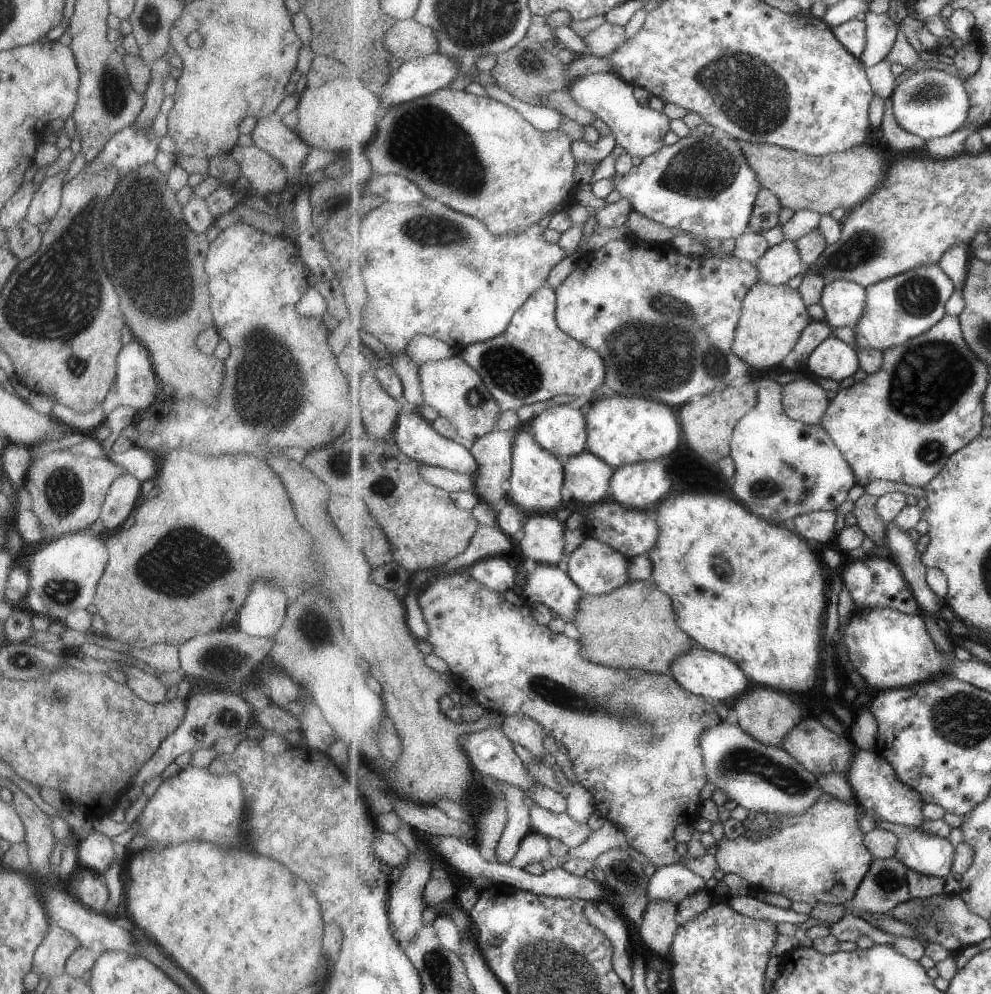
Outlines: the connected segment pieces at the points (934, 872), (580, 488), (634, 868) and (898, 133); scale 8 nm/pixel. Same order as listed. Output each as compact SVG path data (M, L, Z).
M915 828L900 840L895 857L908 870L926 876L949 878L957 850L951 840Z
M586 451L565 463L565 469L565 488L575 500L589 506L609 500L615 467Z
M612 848L597 856L594 860L573 858L573 860L567 861L563 868L581 877L585 877L585 874L589 871L595 872L596 869L600 869L608 876L607 887L615 888L626 900L626 904L623 906L621 912L623 912L631 922L635 923L638 928L643 925L644 912L646 911L647 904L649 904L646 889L648 888L650 878L646 874L645 866L639 864L627 850Z
M888 97L884 100L885 114L883 114L883 122L881 122L880 129L882 130L888 147L898 152L913 149L926 149L923 139L912 133L905 132L898 127L892 114L891 98Z

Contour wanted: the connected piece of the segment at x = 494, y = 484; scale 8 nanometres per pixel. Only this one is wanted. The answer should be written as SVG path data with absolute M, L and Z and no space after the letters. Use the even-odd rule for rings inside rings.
M521 425L511 428L511 430L493 432L477 440L477 443L470 445L470 450L480 467L480 474L475 478L476 492L482 500L490 505L495 514L498 514L505 503L509 502L507 491L514 468L514 447L522 426L527 427Z

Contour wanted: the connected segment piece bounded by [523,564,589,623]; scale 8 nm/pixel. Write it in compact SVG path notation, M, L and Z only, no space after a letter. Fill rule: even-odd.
M539 564L527 576L523 597L529 604L542 603L565 622L575 623L587 595L571 579L565 566Z

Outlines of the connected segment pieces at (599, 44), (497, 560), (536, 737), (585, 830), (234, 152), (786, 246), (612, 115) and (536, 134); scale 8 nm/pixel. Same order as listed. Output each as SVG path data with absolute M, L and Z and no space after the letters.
M606 21L602 25L584 40L590 47L591 55L606 58L626 42L628 33L626 26L615 26L615 24L609 24Z
M508 556L489 557L471 567L471 576L485 589L505 593L516 586L517 570L512 567L513 562Z
M522 713L507 715L502 728L513 743L521 744L535 757L542 753L545 756L543 738L547 731L535 718Z
M536 805L530 813L532 832L538 832L549 839L556 839L570 848L581 846L591 836L591 826L577 823L567 813L555 813Z
M236 145L229 153L257 196L266 198L275 192L279 194L287 186L284 169L262 149Z
M783 241L772 247L757 264L760 270L760 281L780 286L795 276L804 276L806 264L803 263L795 241Z
M592 73L574 77L565 91L582 108L592 111L607 124L625 152L643 160L666 146L664 139L671 131L671 119L664 112L655 112L649 106L641 106L633 94L634 87L614 73Z
M446 87L431 94L429 97L425 96L424 98L419 98L389 109L384 116L381 116L381 120L378 123L378 132L367 147L367 156L371 162L371 167L367 171L371 171L371 174L375 175L394 173L405 176L412 182L420 185L431 199L448 205L458 212L479 217L480 220L483 220L485 224L488 225L488 228L499 237L519 233L532 228L534 225L537 225L538 222L541 222L543 218L549 216L549 214L551 215L552 212L554 212L554 214L559 212L561 208L557 208L557 206L570 208L575 204L575 198L577 198L577 190L579 188L579 186L575 184L575 168L577 168L578 162L572 150L572 142L571 138L561 129L552 132L538 130L515 110L515 108L511 108L511 106L507 106L507 104L503 104L503 102L497 102L497 100L493 100L493 98L486 95L476 96L475 94L464 92L464 90L456 91Z

